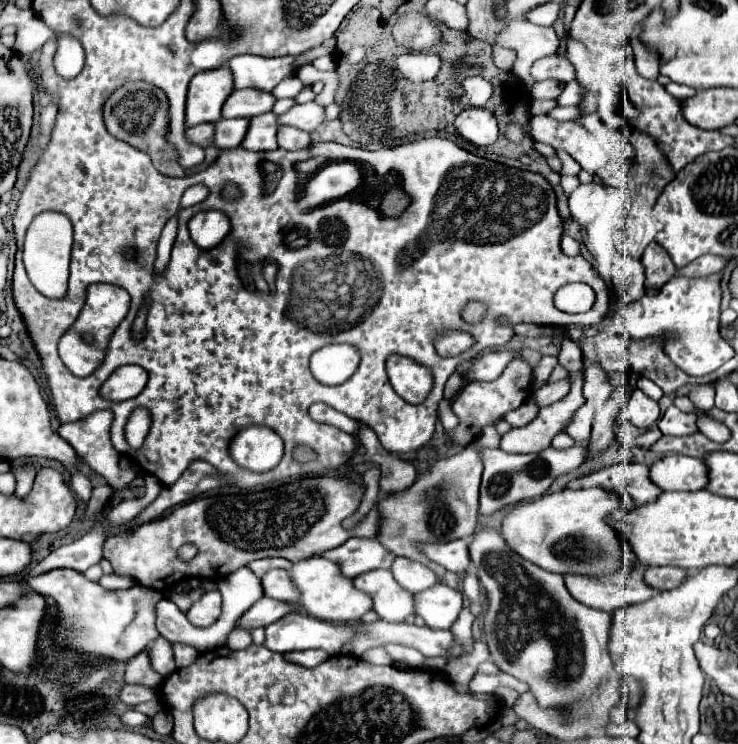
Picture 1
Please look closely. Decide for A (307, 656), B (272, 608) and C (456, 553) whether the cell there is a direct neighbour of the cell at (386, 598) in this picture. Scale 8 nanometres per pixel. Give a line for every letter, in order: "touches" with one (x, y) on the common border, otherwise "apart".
A: apart
B: apart
C: apart

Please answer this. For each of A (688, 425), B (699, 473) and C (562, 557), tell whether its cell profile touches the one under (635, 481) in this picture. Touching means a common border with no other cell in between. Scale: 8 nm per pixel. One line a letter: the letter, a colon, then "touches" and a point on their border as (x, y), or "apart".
A: apart
B: touches (652, 480)
C: touches (605, 491)

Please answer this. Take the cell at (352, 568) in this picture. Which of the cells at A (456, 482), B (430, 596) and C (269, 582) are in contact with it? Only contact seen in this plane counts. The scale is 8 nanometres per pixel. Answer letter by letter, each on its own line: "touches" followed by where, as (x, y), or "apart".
A: touches (386, 548)
B: apart
C: apart

